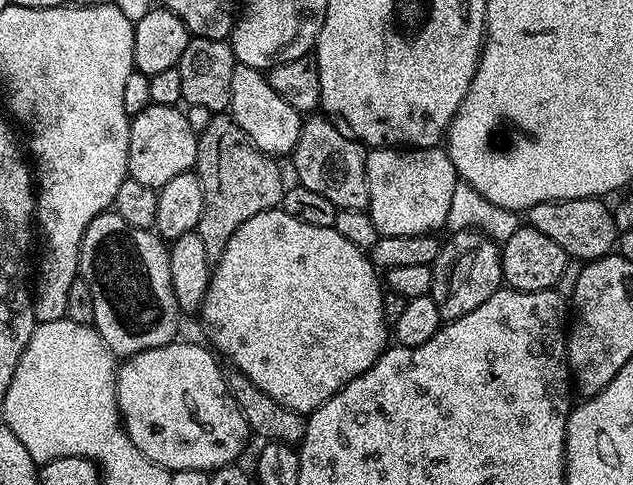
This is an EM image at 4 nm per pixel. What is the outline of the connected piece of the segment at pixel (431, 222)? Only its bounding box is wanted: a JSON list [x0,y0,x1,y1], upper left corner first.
[365,146,459,236]

